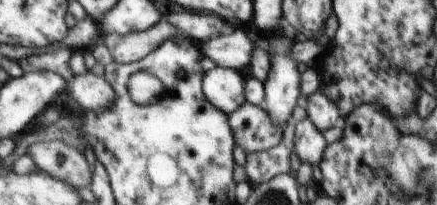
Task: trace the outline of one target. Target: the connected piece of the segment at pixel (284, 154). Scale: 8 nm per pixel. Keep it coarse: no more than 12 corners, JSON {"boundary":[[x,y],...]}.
{"boundary":[[288,121],[280,143],[247,155],[245,170],[253,186],[291,170],[295,125]]}

